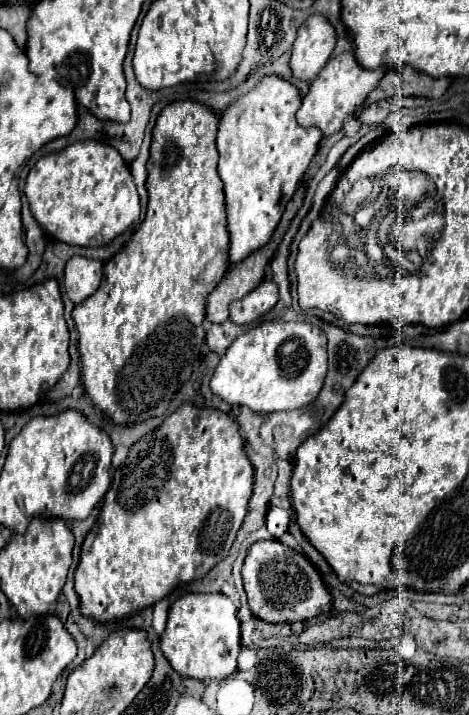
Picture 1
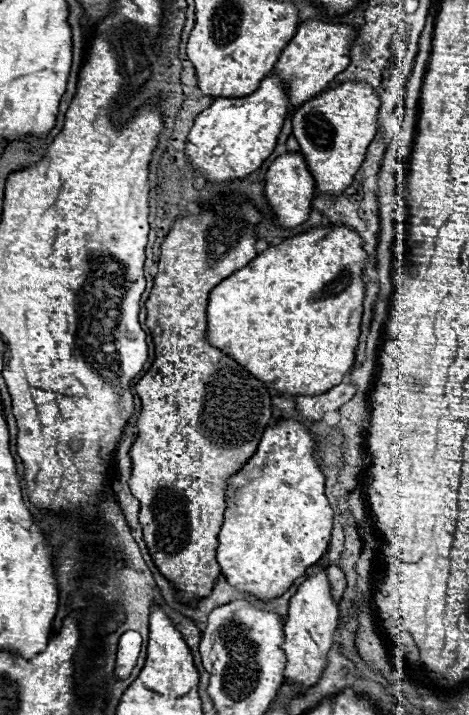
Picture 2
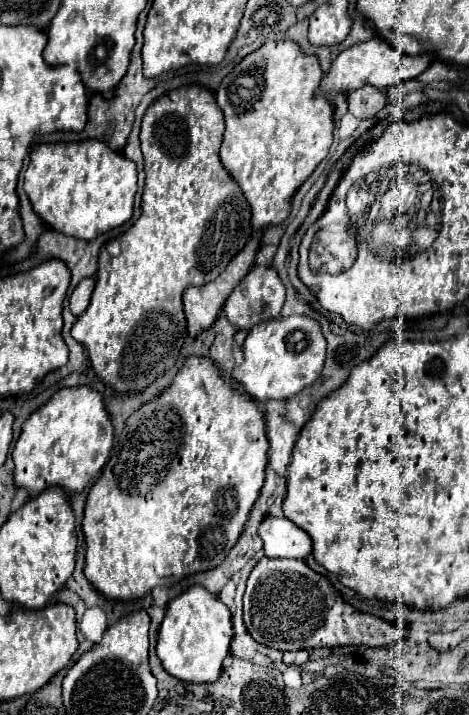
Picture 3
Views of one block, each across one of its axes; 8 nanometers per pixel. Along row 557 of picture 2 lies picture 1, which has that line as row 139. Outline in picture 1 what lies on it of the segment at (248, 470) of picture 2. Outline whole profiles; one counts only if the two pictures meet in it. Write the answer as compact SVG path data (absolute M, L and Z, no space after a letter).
M266 74L250 92L240 96L228 110L224 110L220 118L218 128L218 176L224 182L224 196L226 196L226 212L228 212L228 230L230 230L230 262L236 264L244 256L248 256L252 250L258 250L264 246L276 224L280 222L280 216L286 208L286 204L292 200L294 192L298 190L304 172L308 170L312 158L316 156L320 148L322 134L316 130L316 126L302 128L296 122L296 112L300 108L302 94L296 86L292 86L288 80Z

